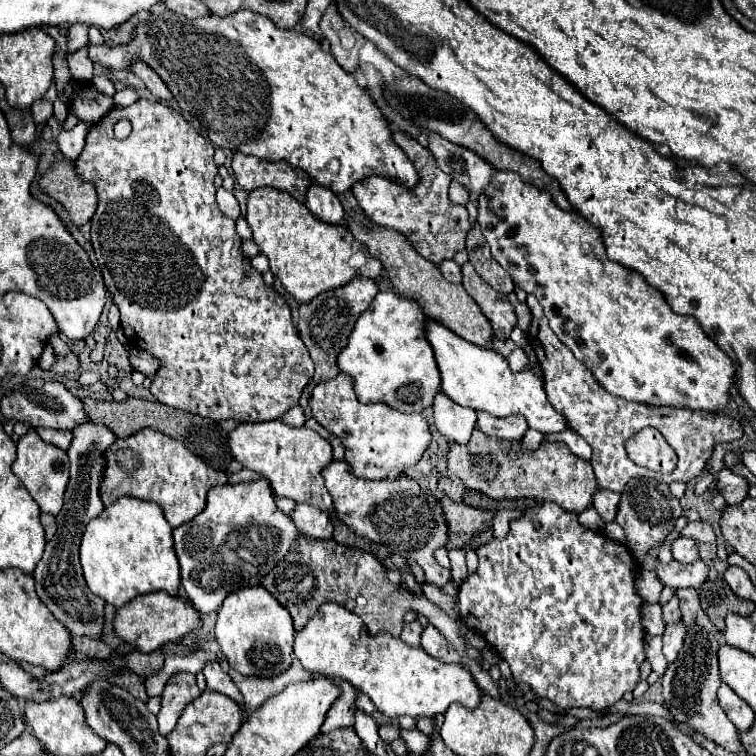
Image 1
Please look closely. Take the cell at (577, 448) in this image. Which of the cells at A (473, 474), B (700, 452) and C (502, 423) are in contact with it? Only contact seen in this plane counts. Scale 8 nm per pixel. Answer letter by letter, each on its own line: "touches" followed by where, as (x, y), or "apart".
A: touches (568, 448)
B: touches (584, 440)
C: apart

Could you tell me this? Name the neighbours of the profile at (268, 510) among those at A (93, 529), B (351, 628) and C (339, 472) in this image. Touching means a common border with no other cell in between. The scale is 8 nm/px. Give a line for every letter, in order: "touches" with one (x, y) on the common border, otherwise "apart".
A: touches (176, 556)
B: apart
C: apart

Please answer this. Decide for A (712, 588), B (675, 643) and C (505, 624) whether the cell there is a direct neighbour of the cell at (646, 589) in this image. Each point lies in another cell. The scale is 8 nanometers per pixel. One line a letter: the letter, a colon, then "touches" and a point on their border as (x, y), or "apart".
A: apart
B: apart
C: touches (636, 588)

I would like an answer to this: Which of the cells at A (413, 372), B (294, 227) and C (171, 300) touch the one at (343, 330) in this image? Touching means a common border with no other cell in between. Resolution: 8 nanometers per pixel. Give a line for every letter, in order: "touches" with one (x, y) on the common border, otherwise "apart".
A: touches (352, 330)
B: touches (338, 287)
C: touches (310, 358)

